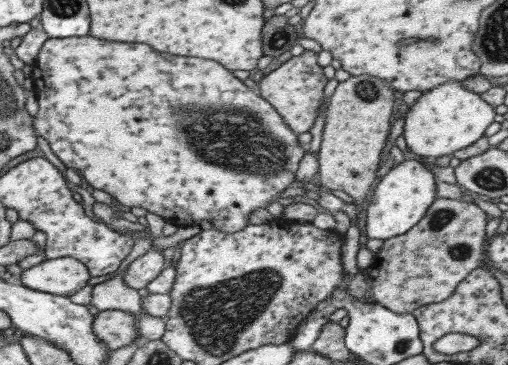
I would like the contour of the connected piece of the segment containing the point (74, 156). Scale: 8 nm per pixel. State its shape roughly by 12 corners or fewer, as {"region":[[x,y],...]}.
{"region":[[89,35],[32,64],[88,188],[224,233],[304,146],[219,62]]}

